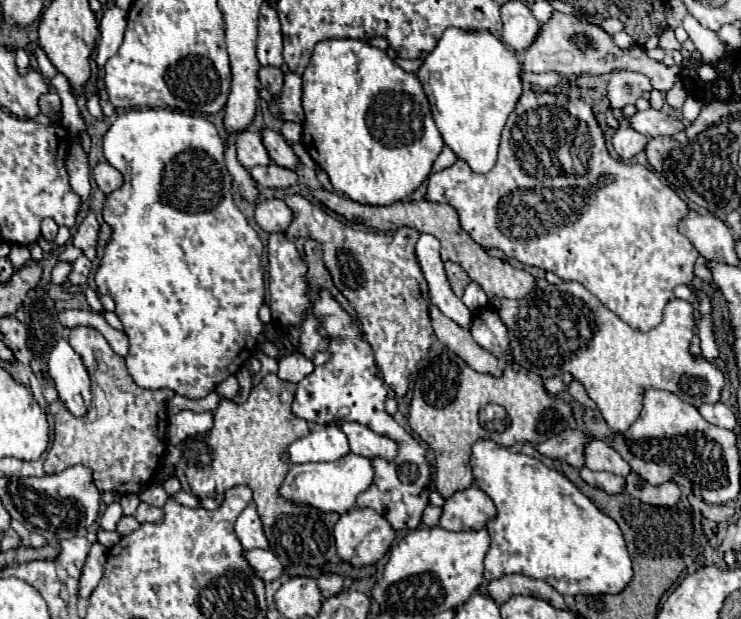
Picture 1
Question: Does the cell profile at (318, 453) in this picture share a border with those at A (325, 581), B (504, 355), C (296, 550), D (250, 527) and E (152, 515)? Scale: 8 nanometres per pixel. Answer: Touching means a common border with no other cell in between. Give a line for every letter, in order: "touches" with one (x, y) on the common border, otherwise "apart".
A: apart
B: apart
C: touches (295, 441)
D: apart
E: apart

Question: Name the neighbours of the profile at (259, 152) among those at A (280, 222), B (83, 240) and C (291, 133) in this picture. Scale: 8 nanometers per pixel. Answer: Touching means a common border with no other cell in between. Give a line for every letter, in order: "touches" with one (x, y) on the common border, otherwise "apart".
A: apart
B: apart
C: apart

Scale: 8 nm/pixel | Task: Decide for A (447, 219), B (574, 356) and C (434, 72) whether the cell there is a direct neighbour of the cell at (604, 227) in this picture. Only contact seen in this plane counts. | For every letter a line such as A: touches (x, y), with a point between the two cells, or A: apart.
A: touches (459, 220)
B: touches (616, 313)
C: touches (499, 142)

